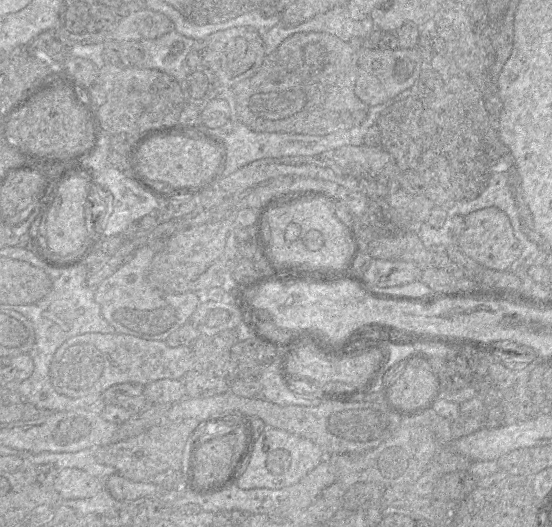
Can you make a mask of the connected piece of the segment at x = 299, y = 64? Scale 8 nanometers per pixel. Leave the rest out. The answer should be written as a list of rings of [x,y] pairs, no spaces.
[[[326,32],[295,33],[267,54],[251,76],[232,86],[236,122],[254,132],[310,135],[326,135],[352,128],[364,121],[369,108],[355,94],[356,79],[356,46]]]

